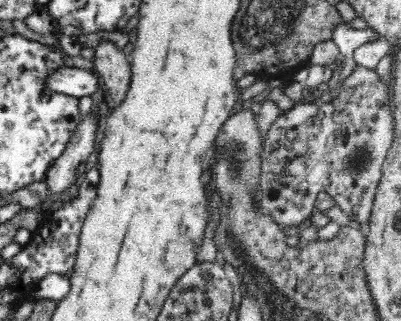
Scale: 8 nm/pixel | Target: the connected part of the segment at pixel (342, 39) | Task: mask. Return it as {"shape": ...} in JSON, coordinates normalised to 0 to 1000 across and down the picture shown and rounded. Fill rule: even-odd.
{"shape":[[[850,75],[833,90],[828,125],[843,140],[850,184],[855,184],[855,218],[843,265],[850,265],[850,252],[860,252],[890,209],[880,181],[885,153],[945,121],[948,109],[923,78],[915,78],[910,90],[878,90],[870,78]]]}

